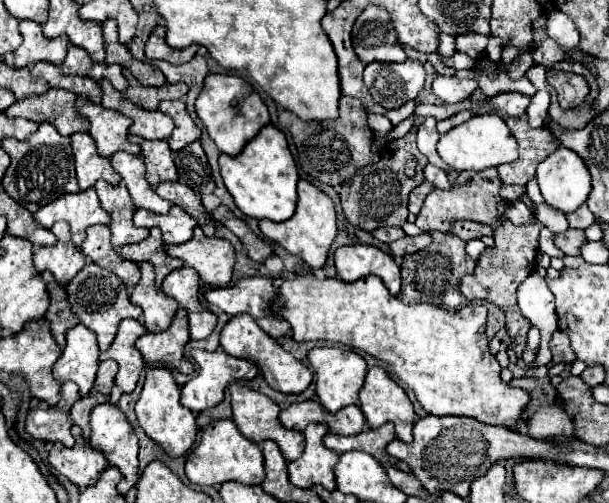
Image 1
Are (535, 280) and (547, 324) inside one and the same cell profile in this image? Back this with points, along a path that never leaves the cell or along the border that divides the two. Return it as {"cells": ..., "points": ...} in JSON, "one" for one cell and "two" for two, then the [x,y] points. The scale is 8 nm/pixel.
{"cells":"one","points":[[537,302]]}

